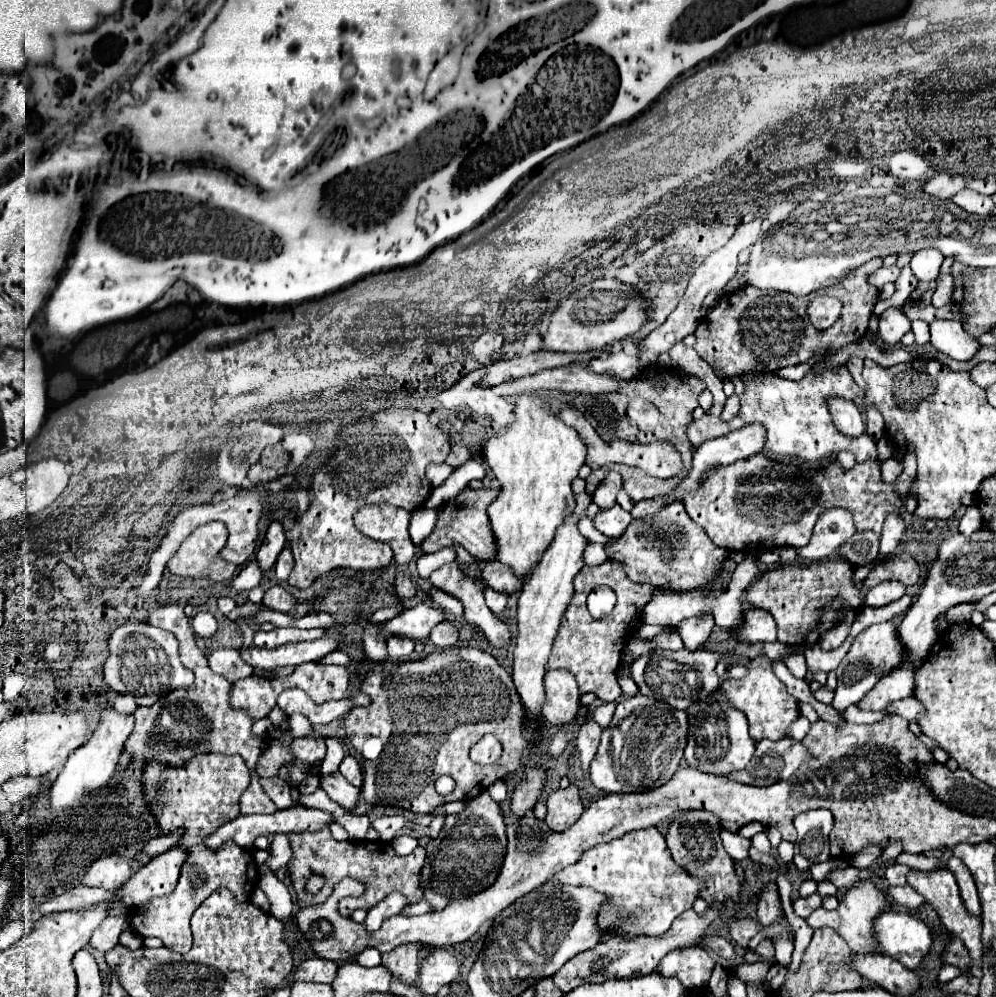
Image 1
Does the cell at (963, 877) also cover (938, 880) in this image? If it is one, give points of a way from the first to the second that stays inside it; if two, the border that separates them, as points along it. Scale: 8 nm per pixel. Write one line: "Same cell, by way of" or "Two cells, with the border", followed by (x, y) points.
Two cells, with the border (946, 868), (951, 871), (957, 880), (957, 885), (959, 886), (959, 891), (967, 911), (973, 915), (981, 916)

